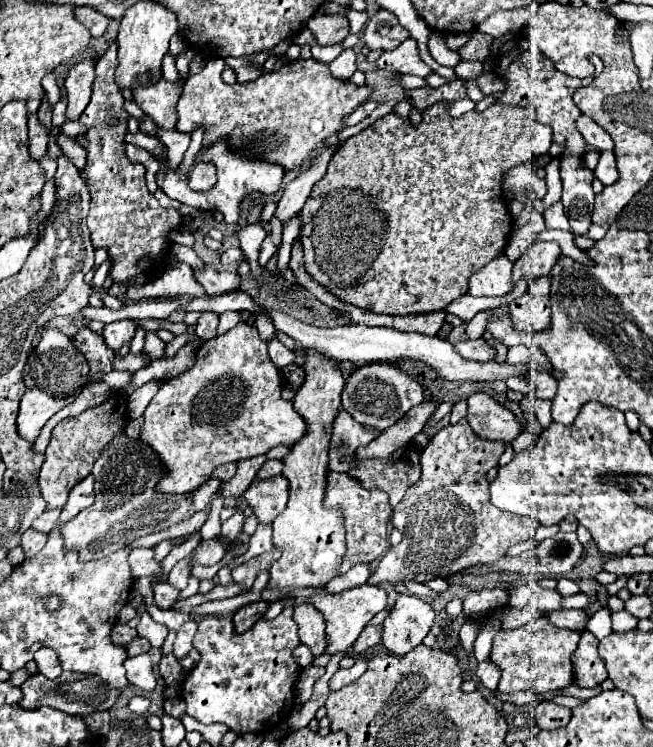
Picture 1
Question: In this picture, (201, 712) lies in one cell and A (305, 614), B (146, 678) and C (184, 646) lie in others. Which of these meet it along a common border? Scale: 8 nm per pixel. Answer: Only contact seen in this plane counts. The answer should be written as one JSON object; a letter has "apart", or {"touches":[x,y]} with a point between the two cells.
{"A":{"touches":[295,622]},"B":"apart","C":{"touches":[194,635]}}

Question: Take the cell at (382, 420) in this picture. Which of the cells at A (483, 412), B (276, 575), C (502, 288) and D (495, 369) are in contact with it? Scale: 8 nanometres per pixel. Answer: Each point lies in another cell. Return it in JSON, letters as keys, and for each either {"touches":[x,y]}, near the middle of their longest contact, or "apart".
{"A":"apart","B":{"touches":[341,393]},"C":"apart","D":{"touches":[378,361]}}

